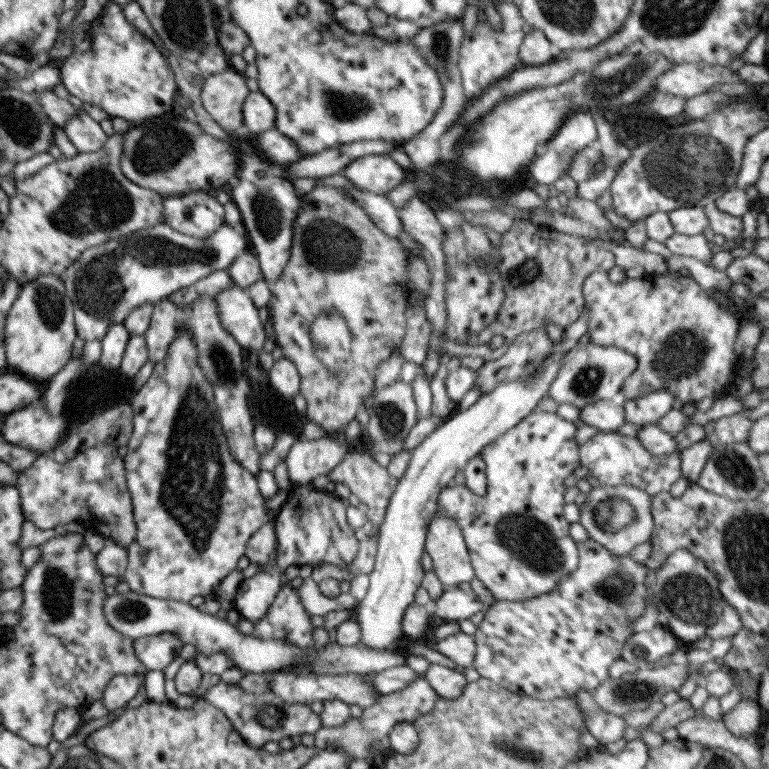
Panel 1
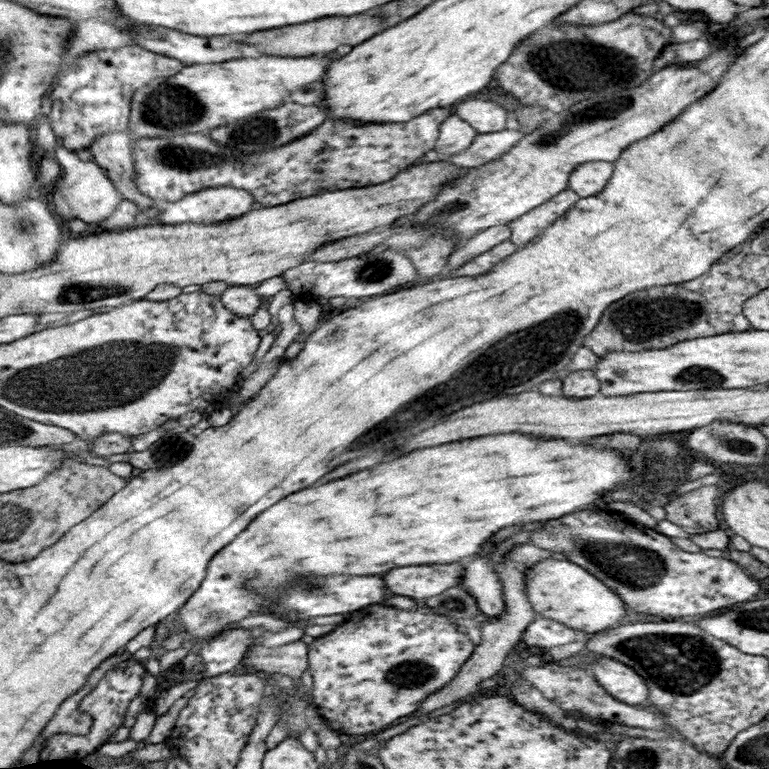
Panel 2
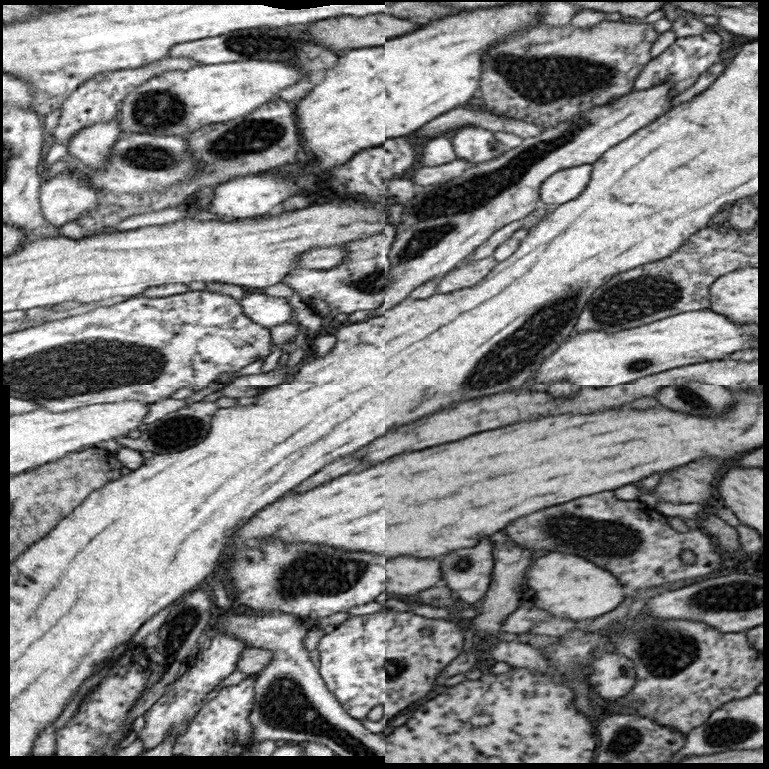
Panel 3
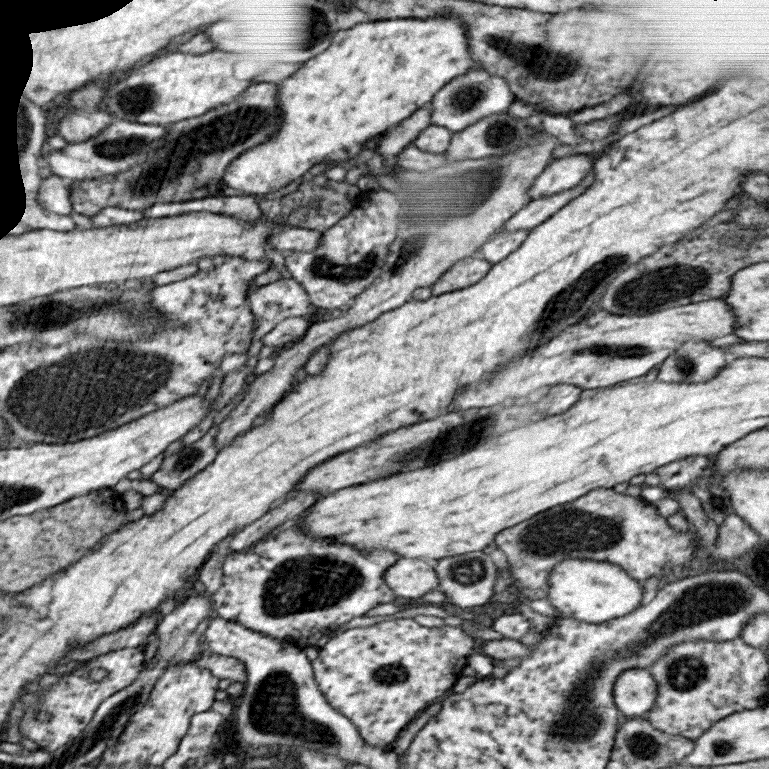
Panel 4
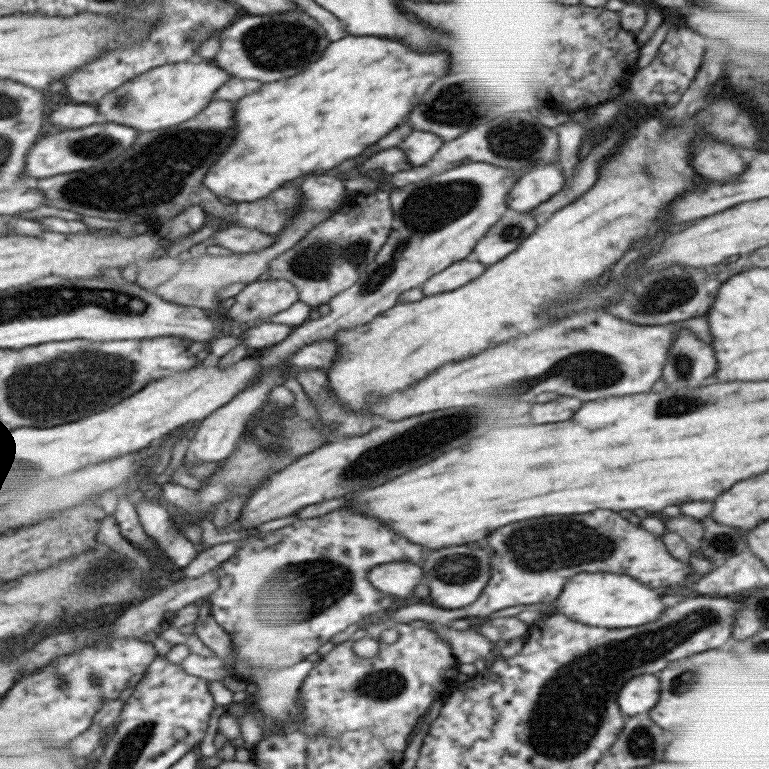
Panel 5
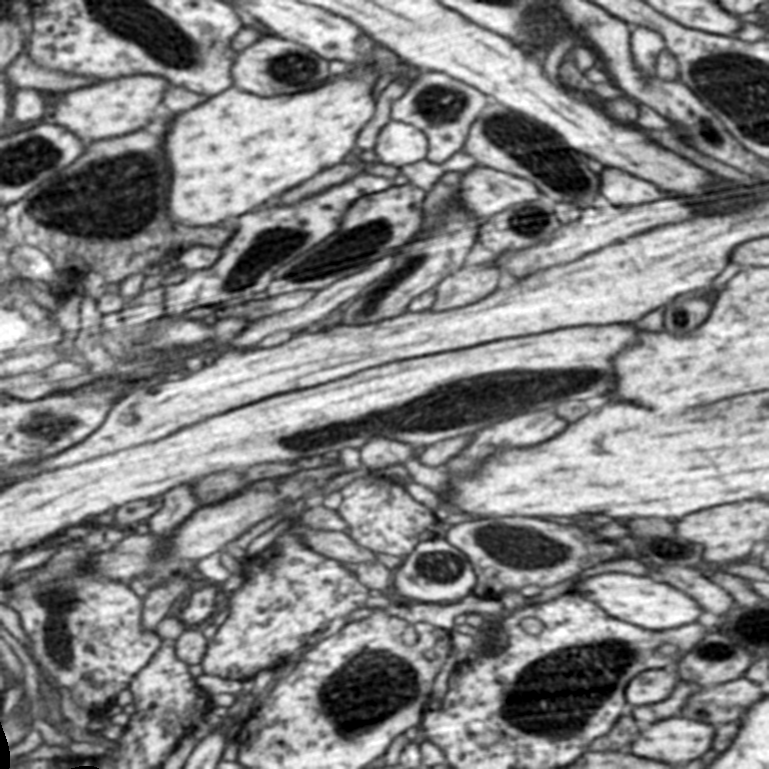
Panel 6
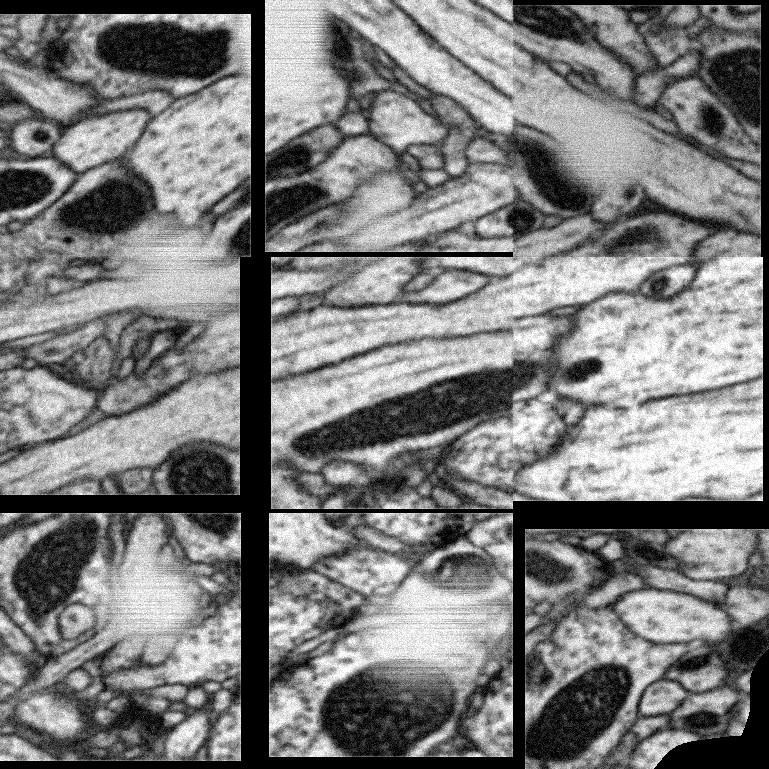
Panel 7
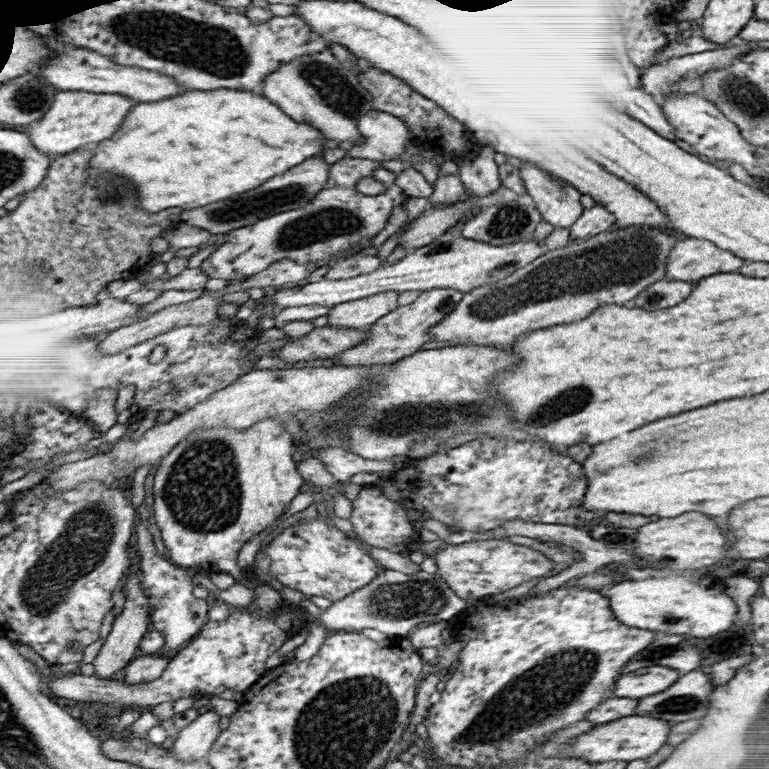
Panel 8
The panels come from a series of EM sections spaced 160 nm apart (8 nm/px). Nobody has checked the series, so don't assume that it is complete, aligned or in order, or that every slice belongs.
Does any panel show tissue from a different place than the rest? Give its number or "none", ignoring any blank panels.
1

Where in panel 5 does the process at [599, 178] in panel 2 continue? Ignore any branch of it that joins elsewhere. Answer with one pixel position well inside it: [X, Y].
[539, 185]

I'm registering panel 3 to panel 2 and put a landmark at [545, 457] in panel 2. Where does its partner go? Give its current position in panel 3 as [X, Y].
[543, 447]

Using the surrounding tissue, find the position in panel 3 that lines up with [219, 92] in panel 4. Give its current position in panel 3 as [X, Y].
[212, 105]

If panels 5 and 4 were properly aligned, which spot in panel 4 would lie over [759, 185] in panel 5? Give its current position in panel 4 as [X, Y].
[767, 183]

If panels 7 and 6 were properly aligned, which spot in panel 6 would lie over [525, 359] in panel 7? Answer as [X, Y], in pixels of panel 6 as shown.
[536, 375]

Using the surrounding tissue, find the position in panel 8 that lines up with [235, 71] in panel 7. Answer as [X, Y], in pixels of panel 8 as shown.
[236, 80]

